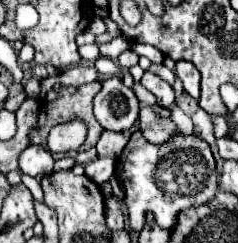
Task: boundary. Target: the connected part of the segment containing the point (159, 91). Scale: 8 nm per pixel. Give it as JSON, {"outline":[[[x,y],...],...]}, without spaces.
{"outline":[[[145,71],[145,75],[141,77],[141,85],[147,87],[157,99],[159,99],[159,107],[161,109],[169,109],[171,103],[175,101],[175,93],[171,89],[171,85],[167,81],[163,81],[161,77]]]}

